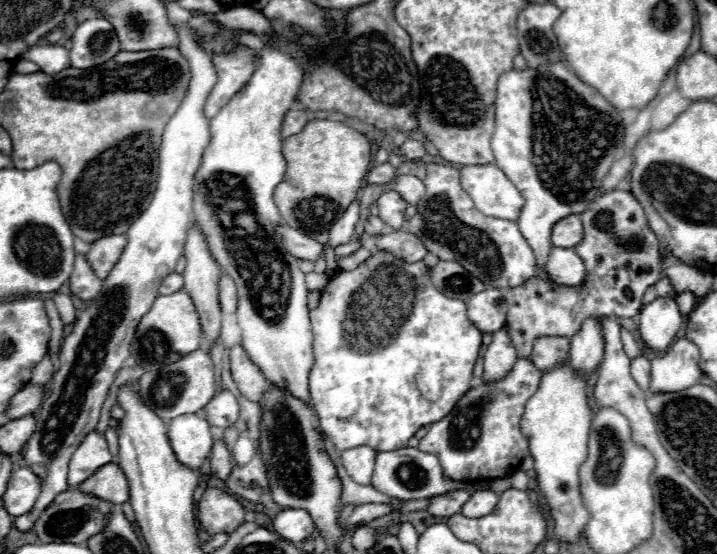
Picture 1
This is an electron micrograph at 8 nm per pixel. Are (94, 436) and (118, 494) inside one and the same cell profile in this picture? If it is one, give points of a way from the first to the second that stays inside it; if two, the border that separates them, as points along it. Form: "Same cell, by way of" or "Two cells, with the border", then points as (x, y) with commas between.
Two cells, with the border (78, 487), (78, 484), (90, 478), (102, 466), (115, 460)

